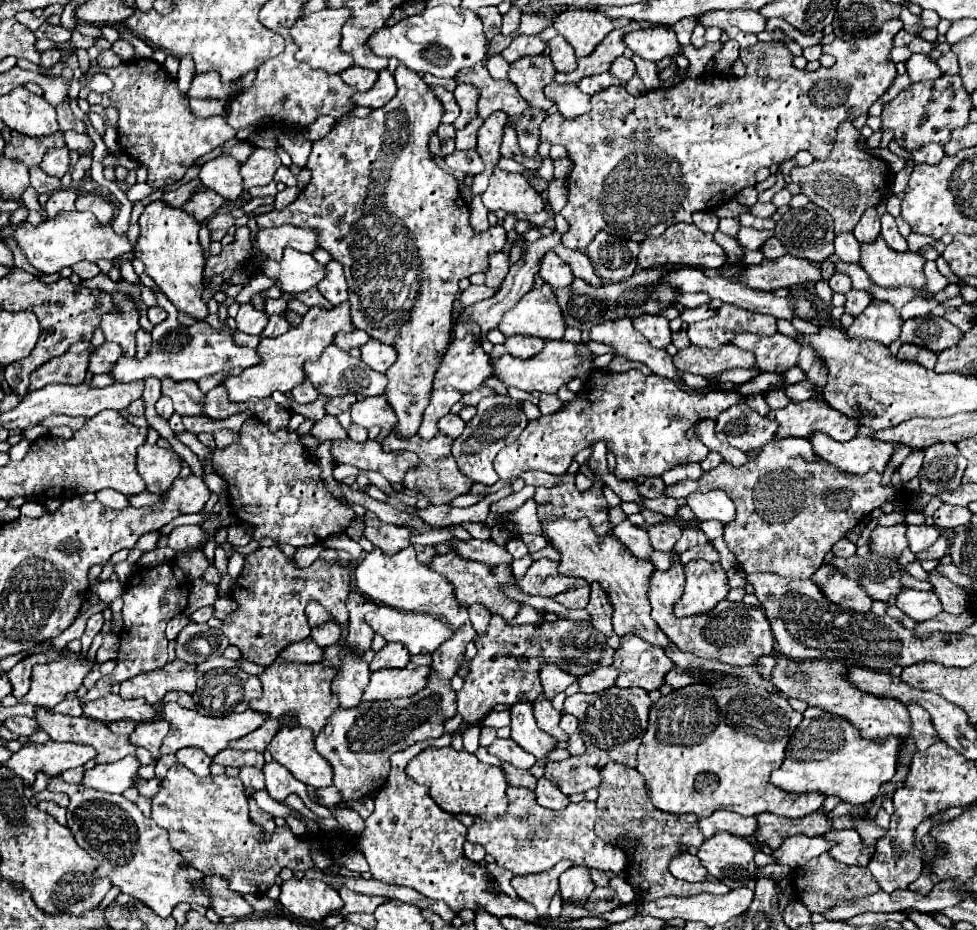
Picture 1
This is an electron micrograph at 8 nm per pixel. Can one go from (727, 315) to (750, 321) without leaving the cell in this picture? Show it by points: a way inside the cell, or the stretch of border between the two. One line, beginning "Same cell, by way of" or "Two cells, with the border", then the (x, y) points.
Same cell, by way of (737, 314)

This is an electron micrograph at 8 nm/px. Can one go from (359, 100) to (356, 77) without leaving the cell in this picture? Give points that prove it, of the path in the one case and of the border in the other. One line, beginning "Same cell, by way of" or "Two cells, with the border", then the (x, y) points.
Two cells, with the border (357, 91), (365, 92), (371, 90), (374, 87), (376, 80), (378, 79), (379, 72)

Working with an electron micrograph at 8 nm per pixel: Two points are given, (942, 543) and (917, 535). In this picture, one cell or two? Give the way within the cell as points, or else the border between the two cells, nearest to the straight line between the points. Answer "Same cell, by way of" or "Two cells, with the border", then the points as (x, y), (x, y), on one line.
Two cells, with the border (916, 554), (918, 552), (927, 550), (941, 536)

